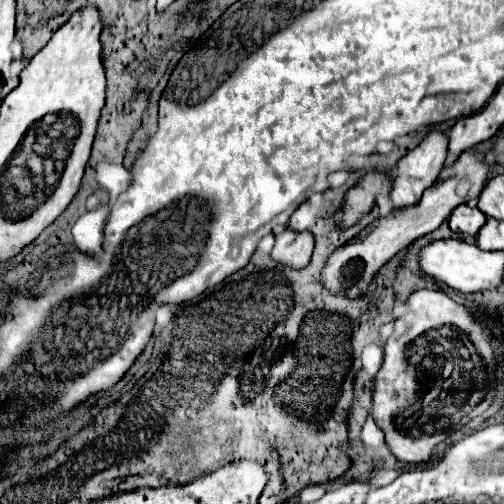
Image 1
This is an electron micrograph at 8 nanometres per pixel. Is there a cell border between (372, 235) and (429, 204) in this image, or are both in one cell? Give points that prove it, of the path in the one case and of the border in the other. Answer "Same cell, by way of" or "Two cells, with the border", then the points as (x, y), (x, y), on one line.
Same cell, by way of (405, 225)

